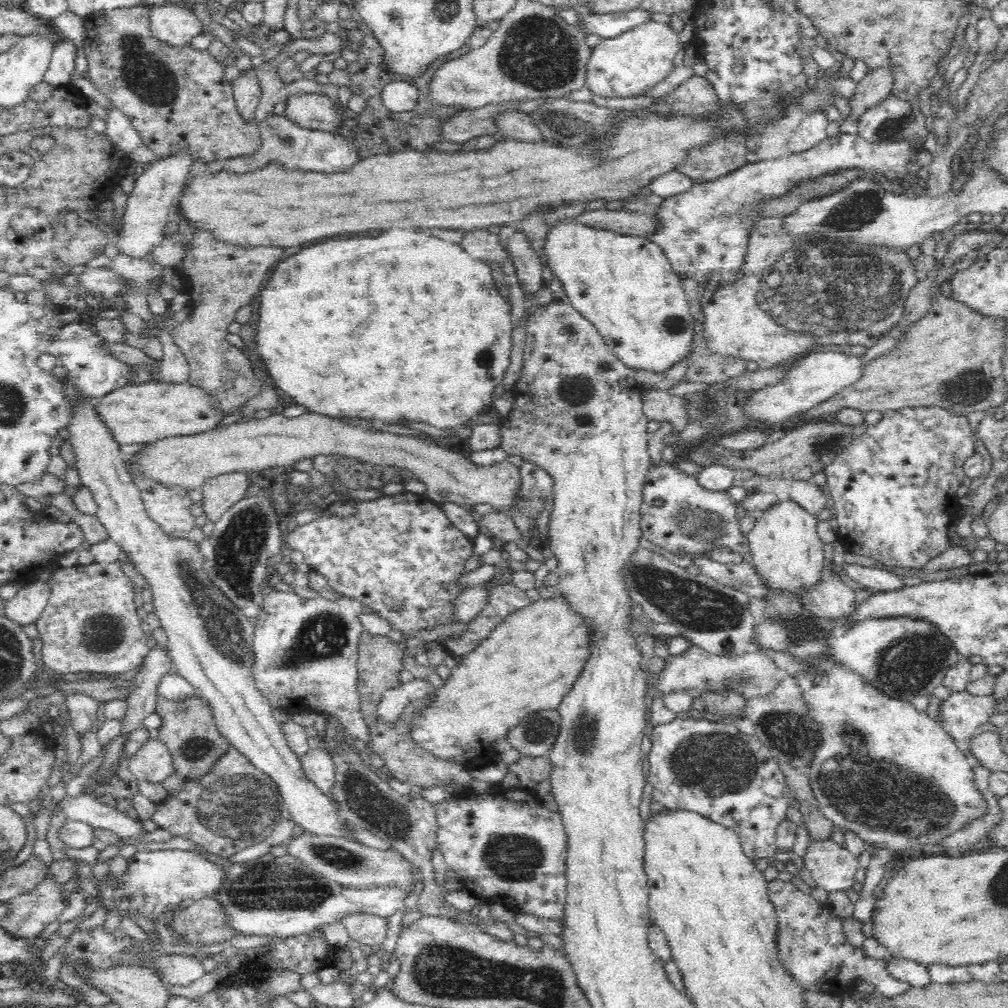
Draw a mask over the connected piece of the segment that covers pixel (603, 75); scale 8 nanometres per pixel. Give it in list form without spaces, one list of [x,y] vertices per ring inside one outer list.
[[[656,21],[646,26],[638,26],[636,30],[616,38],[603,38],[593,48],[586,86],[604,100],[647,96],[652,88],[656,88],[674,72],[678,49],[679,34],[672,30],[670,25]]]

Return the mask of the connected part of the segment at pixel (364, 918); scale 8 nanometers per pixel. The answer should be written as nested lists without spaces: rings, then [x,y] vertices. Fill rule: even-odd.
[[[346,911],[338,920],[346,928],[349,938],[362,944],[378,947],[385,940],[388,930],[387,918],[378,914],[368,914],[366,911]]]

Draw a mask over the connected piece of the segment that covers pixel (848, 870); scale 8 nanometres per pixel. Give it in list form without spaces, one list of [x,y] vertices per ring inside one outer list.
[[[832,840],[826,842],[812,842],[807,847],[807,852],[803,856],[805,868],[810,872],[811,877],[819,888],[823,888],[826,892],[845,892],[854,886],[856,870],[858,863],[852,852],[848,851],[842,845]]]

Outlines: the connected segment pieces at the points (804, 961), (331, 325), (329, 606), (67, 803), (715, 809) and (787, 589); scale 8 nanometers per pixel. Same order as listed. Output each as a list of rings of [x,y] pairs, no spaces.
[[[776,878],[768,887],[770,899],[778,911],[780,957],[808,990],[843,996],[864,982],[875,986],[875,992],[880,996],[896,998],[913,989],[912,983],[902,982],[890,974],[886,961],[868,956],[865,944],[856,946],[850,942],[844,917],[836,915],[831,906],[828,908],[811,894],[804,894],[791,881]]]
[[[390,230],[378,238],[354,238],[354,240],[332,240],[326,244],[314,244],[306,248],[296,258],[282,260],[274,269],[274,274],[260,295],[262,318],[258,332],[258,351],[266,360],[265,365],[276,378],[278,386],[298,405],[306,407],[311,413],[324,414],[331,418],[360,418],[372,424],[430,424],[438,428],[439,434],[450,428],[462,426],[468,420],[480,416],[493,404],[494,390],[502,384],[510,362],[512,362],[512,330],[515,318],[512,314],[514,304],[510,295],[498,285],[493,268],[477,258],[472,258],[464,247],[454,242],[444,242],[440,238],[428,236],[428,232],[414,230]]]
[[[293,590],[288,592],[278,592],[270,591],[265,594],[264,604],[262,606],[261,614],[257,617],[258,621],[254,625],[254,638],[253,638],[253,652],[254,652],[254,662],[251,663],[252,670],[252,681],[254,685],[258,688],[260,695],[264,697],[267,702],[271,705],[271,708],[282,708],[282,706],[290,706],[292,704],[306,704],[306,706],[311,706],[315,711],[320,713],[334,713],[340,716],[340,721],[342,725],[353,737],[358,737],[360,740],[364,741],[364,744],[368,742],[367,740],[367,726],[363,722],[361,713],[359,710],[359,700],[358,700],[358,660],[359,651],[362,641],[362,634],[364,628],[362,627],[362,616],[366,611],[363,609],[362,605],[355,600],[346,597],[337,596],[336,600],[327,600],[321,596],[316,598],[301,598],[298,594],[294,593]]]
[[[85,792],[75,798],[67,795],[59,806],[67,818],[85,822],[95,829],[108,830],[120,838],[146,840],[146,843],[150,843],[150,831],[146,830],[142,821],[132,819],[118,807],[99,802],[93,795]]]
[[[676,717],[671,722],[656,725],[650,735],[650,739],[652,748],[649,752],[650,768],[648,780],[652,785],[652,795],[654,800],[656,800],[656,804],[662,804],[662,806],[666,808],[666,812],[693,812],[694,814],[699,814],[699,816],[703,816],[736,834],[741,842],[744,854],[750,860],[754,861],[764,858],[773,862],[776,851],[778,850],[778,847],[776,847],[776,828],[780,826],[780,822],[784,822],[784,820],[788,818],[788,801],[792,794],[790,794],[790,786],[788,786],[784,771],[782,771],[782,768],[780,768],[779,763],[774,759],[770,750],[767,750],[764,744],[762,744],[755,735],[752,736],[741,732],[732,723],[714,722],[692,717],[688,717],[687,719]]]
[[[796,499],[774,501],[766,510],[756,513],[753,529],[746,536],[749,553],[753,557],[758,573],[774,587],[774,598],[770,598],[770,616],[804,615],[793,592],[801,586],[815,583],[821,575],[824,560],[824,543],[816,531],[818,520],[804,509]]]

